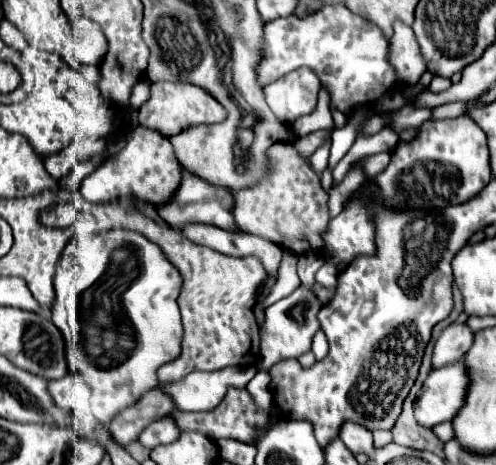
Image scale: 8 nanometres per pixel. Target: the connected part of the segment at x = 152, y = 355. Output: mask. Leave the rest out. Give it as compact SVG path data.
M112 228L92 236L90 242L82 242L82 248L74 248L74 242L70 242L62 252L54 274L52 322L66 342L68 372L82 376L94 390L92 398L96 398L96 418L100 422L112 420L120 410L132 406L144 392L158 386L156 372L160 364L168 364L180 356L182 324L176 304L178 292L180 272L166 260L158 244L150 242L140 232Z

